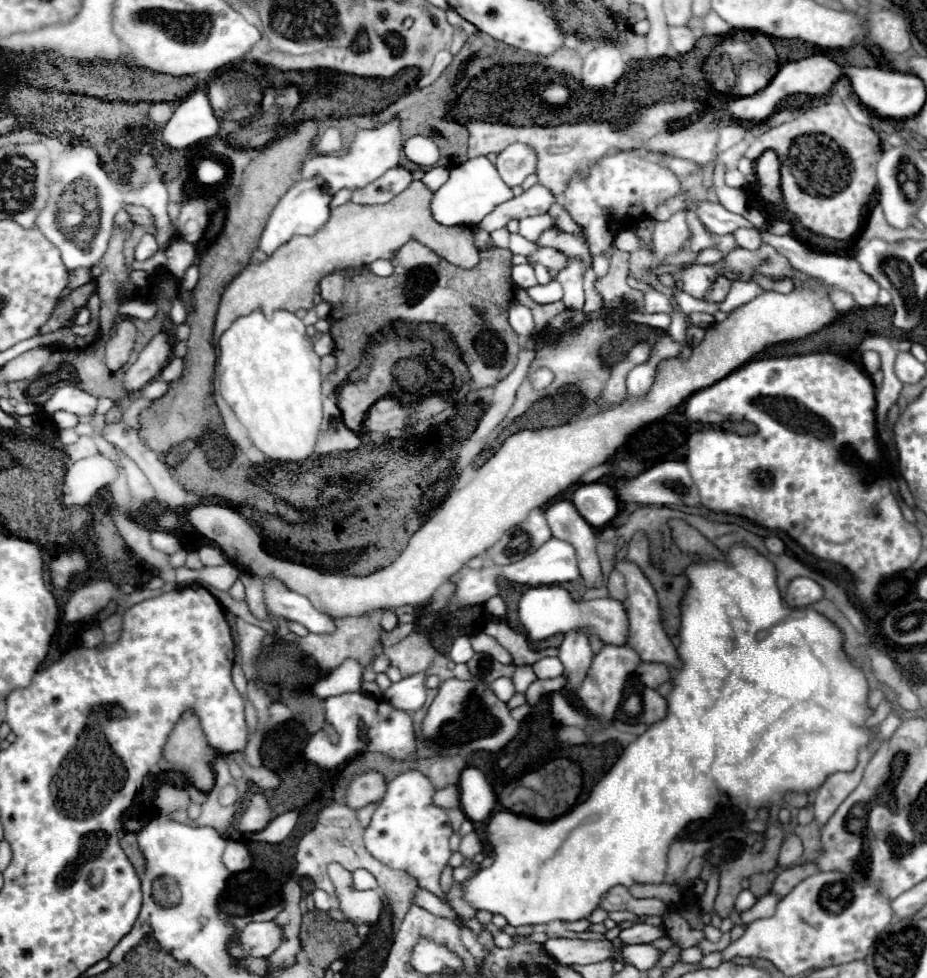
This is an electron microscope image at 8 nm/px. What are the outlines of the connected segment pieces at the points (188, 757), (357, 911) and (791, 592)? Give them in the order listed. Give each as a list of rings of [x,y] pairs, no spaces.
[[[186,710],[186,714],[182,714],[180,722],[174,726],[164,746],[164,758],[180,766],[180,770],[190,776],[196,788],[204,792],[212,788],[208,786],[208,774],[212,772],[212,762],[216,754],[206,740],[198,716],[192,710]]]
[[[330,864],[328,874],[336,886],[336,898],[340,902],[340,910],[352,922],[376,922],[382,910],[382,898],[378,890],[358,892],[352,888],[352,872],[344,870],[340,864]]]
[[[794,578],[786,590],[786,604],[790,608],[804,608],[822,598],[822,588],[810,578]]]

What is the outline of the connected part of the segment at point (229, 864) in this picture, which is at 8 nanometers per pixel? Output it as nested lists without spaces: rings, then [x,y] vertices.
[[[228,840],[228,846],[226,846],[226,852],[224,852],[222,860],[224,860],[226,868],[234,874],[252,866],[252,858],[250,858],[248,848],[238,840]]]

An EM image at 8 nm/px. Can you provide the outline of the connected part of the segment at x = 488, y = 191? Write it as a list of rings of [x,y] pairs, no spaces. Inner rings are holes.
[[[486,156],[470,158],[460,166],[450,168],[450,178],[442,184],[430,202],[430,210],[436,222],[446,226],[478,226],[480,220],[492,212],[498,204],[512,198],[512,190],[502,182],[494,164]]]

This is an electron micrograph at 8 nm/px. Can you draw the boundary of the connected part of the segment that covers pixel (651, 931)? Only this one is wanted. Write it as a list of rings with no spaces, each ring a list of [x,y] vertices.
[[[634,924],[628,930],[622,930],[618,938],[620,938],[622,946],[626,946],[626,944],[648,944],[662,936],[666,936],[664,928],[656,928],[650,924]]]

